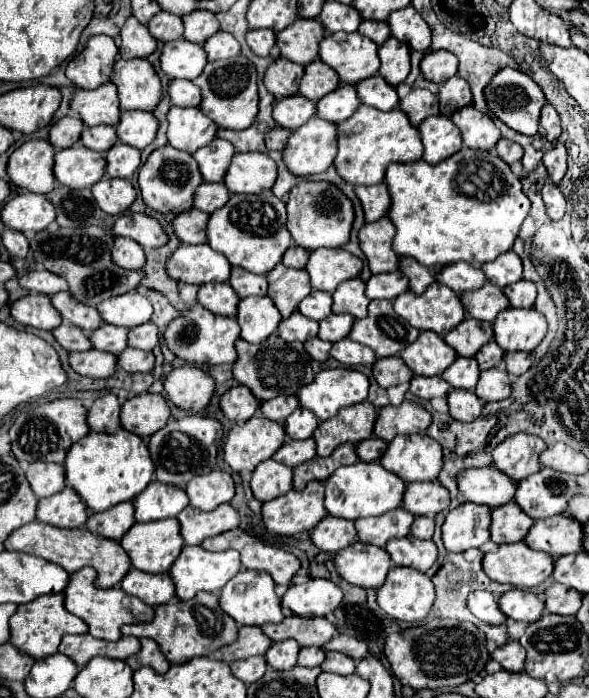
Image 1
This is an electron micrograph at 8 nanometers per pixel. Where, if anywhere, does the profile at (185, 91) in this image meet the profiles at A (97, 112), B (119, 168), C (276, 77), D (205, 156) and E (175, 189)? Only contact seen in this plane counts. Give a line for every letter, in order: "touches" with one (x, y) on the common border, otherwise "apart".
A: apart
B: apart
C: apart
D: apart
E: apart

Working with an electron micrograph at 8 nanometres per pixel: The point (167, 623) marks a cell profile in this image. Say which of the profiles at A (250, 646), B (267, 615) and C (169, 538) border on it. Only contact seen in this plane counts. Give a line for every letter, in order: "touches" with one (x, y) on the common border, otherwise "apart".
A: touches (232, 641)
B: touches (226, 612)
C: apart

